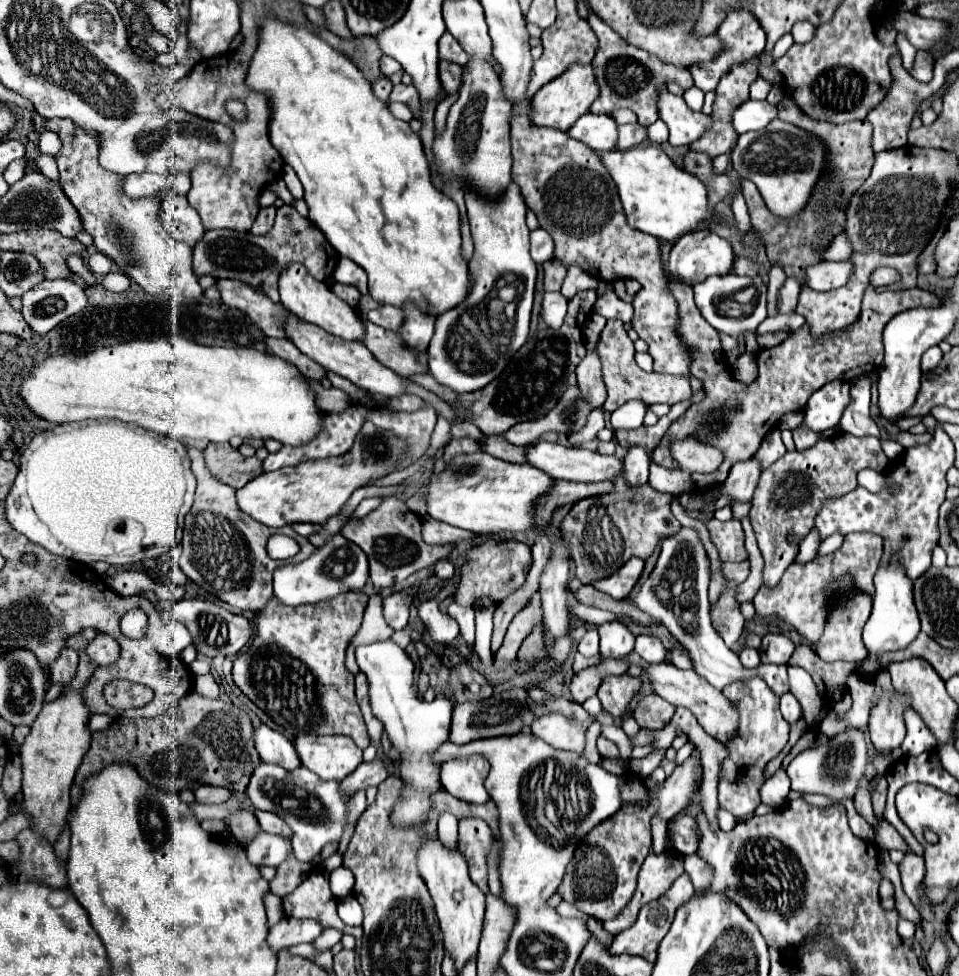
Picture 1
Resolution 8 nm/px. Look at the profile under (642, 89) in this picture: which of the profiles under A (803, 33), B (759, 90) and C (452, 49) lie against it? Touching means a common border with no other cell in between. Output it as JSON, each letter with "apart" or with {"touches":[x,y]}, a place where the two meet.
{"A":"apart","B":"apart","C":"apart"}

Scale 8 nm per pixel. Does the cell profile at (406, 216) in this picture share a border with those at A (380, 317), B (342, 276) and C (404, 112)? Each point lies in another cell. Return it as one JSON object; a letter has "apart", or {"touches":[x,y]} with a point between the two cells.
{"A":{"touches":[391,305]},"B":{"touches":[361,267]},"C":{"touches":[394,114]}}

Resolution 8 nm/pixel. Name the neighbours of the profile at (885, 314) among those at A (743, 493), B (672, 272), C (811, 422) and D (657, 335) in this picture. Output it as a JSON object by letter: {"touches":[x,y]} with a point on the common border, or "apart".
{"A":{"touches":[733,466]},"B":{"touches":[680,282]},"C":{"touches":[821,387]},"D":{"touches":[674,326]}}

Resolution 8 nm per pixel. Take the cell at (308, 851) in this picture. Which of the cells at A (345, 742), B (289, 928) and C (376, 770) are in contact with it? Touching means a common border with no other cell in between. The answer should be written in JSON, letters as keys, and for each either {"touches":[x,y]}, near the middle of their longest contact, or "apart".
{"A":{"touches":[318,775]},"B":"apart","C":{"touches":[343,790]}}

